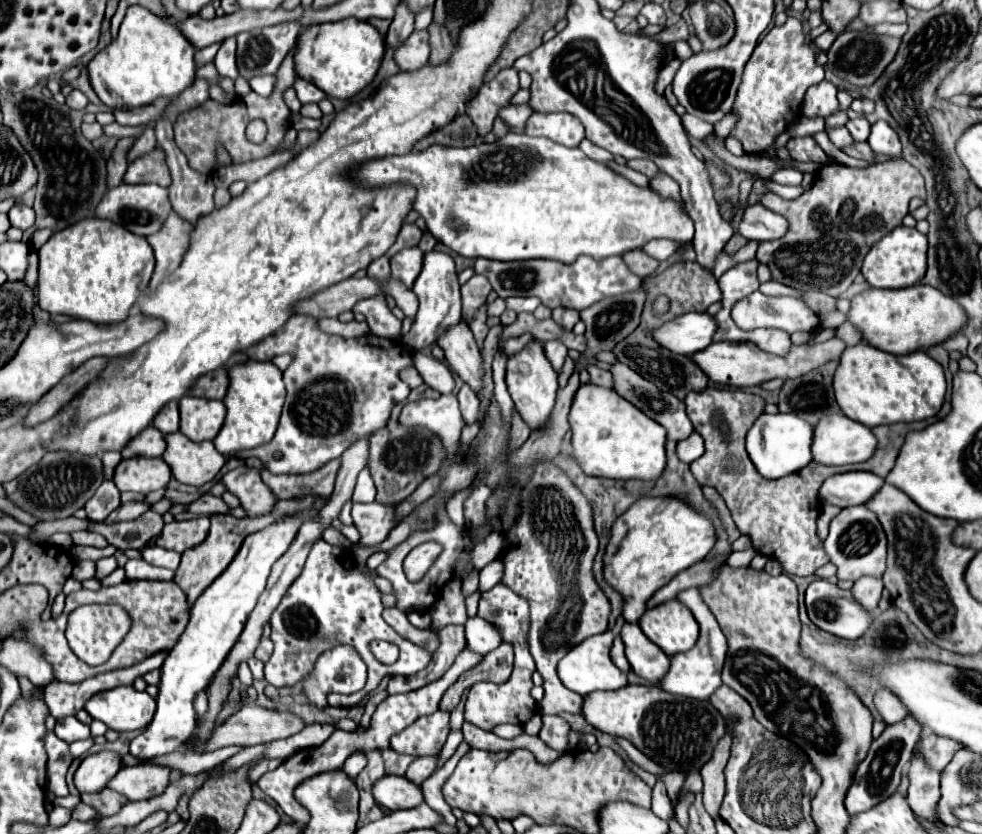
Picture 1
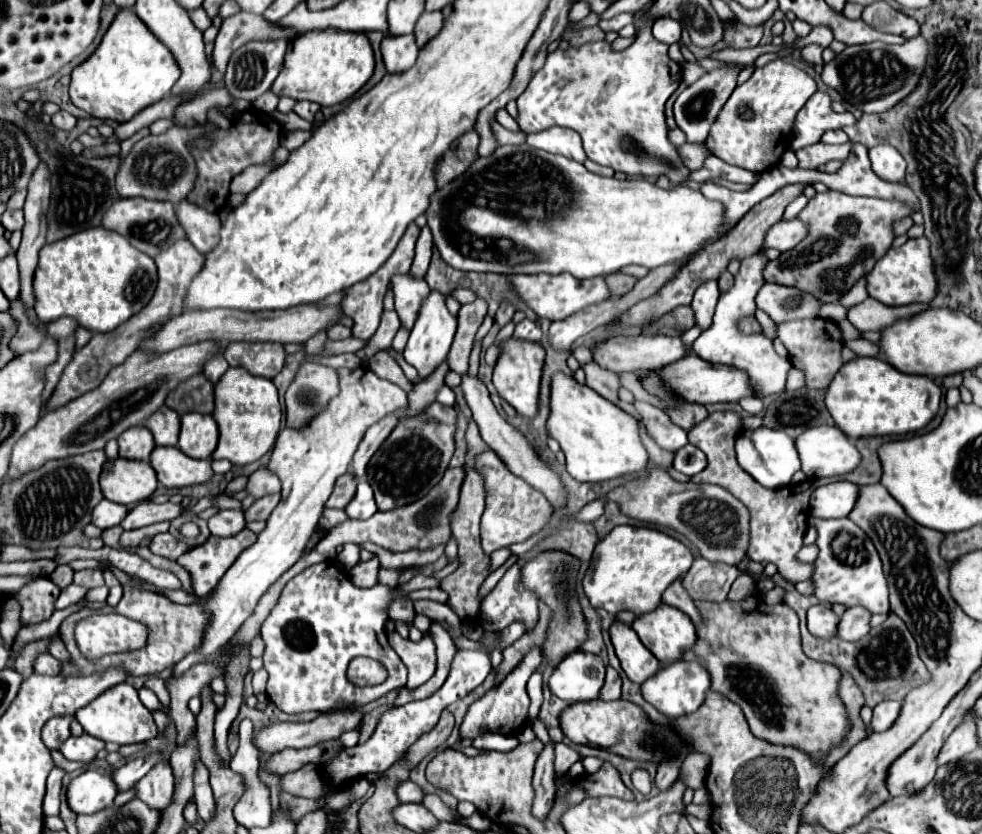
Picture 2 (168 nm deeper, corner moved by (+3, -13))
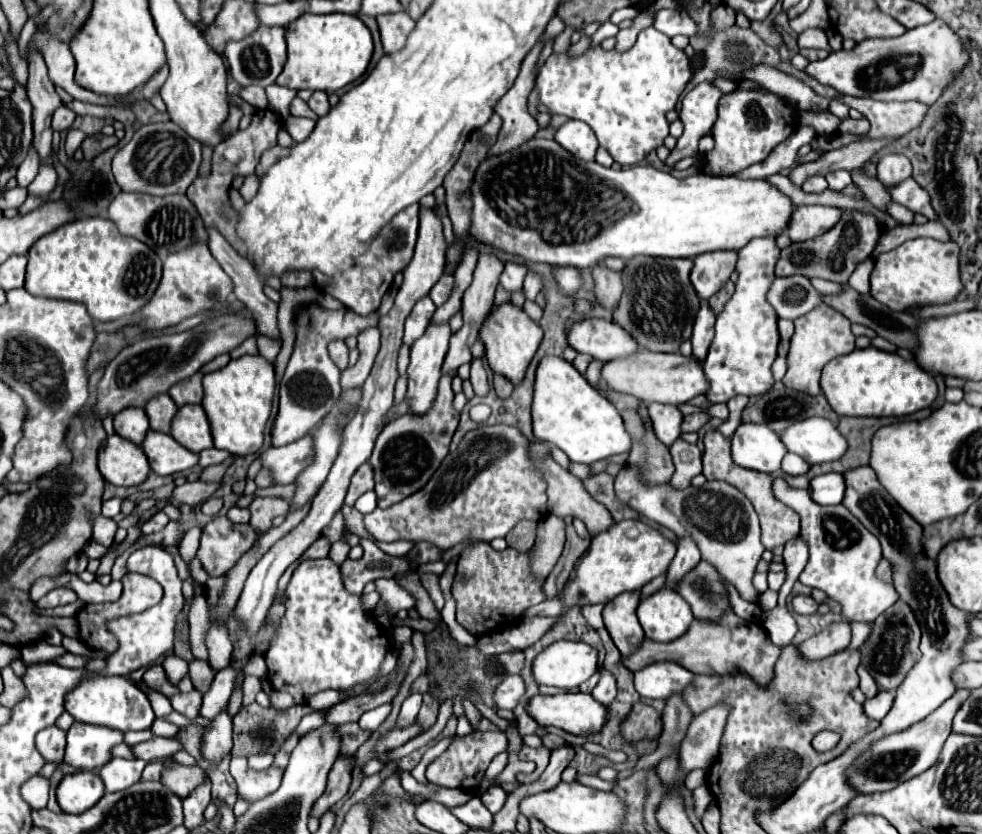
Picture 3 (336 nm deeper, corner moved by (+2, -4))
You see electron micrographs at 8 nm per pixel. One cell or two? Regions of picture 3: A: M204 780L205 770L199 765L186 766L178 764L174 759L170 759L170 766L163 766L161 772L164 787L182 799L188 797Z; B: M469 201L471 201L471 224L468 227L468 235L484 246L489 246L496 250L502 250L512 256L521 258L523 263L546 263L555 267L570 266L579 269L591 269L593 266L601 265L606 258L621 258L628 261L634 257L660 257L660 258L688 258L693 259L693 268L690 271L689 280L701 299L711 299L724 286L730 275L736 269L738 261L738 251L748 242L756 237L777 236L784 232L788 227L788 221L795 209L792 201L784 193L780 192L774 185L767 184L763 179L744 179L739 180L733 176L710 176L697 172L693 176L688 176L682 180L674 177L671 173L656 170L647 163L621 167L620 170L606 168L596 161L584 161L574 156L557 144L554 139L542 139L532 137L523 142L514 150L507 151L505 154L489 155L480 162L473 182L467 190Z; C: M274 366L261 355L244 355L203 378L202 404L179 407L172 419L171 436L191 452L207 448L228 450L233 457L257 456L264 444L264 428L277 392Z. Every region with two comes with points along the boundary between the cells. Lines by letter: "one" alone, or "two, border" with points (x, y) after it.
A: one
B: two, border (737, 251), (735, 249), (718, 249), (699, 253), (692, 258)
C: two, border (200, 405), (203, 407), (209, 422), (214, 446)

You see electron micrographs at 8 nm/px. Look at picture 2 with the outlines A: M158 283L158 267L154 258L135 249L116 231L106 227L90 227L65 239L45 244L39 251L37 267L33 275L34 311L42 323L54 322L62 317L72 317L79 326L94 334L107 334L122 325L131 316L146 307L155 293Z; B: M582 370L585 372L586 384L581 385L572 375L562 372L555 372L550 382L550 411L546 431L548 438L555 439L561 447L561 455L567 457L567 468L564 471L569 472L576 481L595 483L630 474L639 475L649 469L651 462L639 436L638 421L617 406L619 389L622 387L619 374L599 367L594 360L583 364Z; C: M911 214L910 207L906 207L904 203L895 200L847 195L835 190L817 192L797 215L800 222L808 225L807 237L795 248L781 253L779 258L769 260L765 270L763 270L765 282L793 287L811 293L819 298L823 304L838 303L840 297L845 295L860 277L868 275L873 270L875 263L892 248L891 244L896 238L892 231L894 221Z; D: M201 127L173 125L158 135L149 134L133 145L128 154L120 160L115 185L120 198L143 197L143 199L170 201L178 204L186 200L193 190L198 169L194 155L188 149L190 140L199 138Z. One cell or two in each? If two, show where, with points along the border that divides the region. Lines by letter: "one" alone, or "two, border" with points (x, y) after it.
A: one
B: two, border (586, 383), (601, 395), (616, 406)
C: one
D: one

